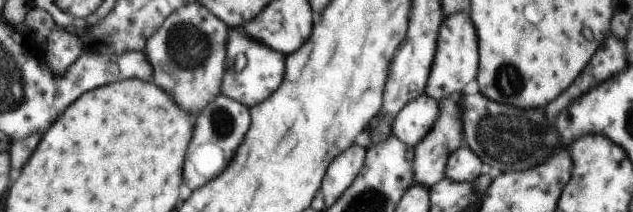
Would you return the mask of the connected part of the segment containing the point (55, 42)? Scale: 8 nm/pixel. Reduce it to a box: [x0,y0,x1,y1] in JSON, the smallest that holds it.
[46,25,83,78]

